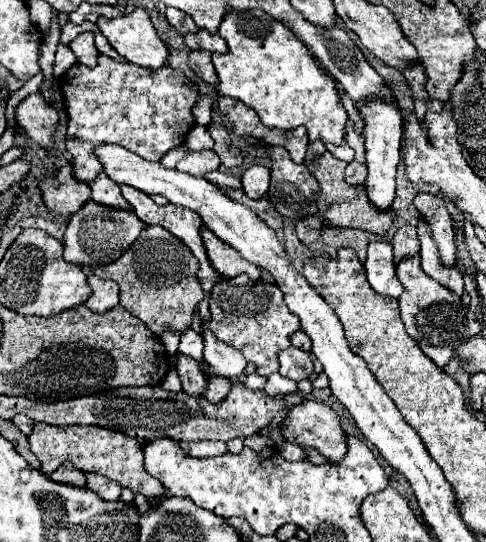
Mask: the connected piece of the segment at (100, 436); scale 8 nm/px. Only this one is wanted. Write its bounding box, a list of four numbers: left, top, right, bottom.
[28,422,166,498]

